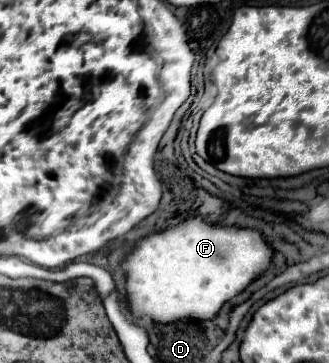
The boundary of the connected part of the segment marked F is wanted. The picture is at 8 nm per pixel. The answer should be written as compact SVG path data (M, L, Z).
M201 217L185 219L177 227L165 229L163 233L155 233L137 241L137 247L131 251L123 265L127 275L127 301L135 315L145 313L157 323L171 323L177 319L213 319L225 301L241 293L261 271L267 269L271 257L273 249L269 249L261 233L253 229L221 227L205 223Z

